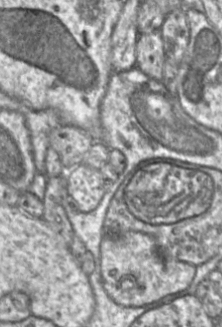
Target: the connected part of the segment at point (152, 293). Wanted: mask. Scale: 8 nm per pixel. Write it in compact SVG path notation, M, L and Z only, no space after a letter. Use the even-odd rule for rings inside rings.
M129 231L121 235L106 234L100 247L101 276L108 296L118 305L143 307L186 290L196 273L196 266L164 259L153 236Z

